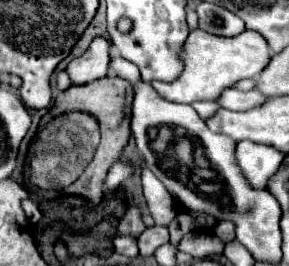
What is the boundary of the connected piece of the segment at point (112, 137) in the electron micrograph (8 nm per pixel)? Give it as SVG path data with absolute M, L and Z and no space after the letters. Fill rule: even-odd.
M106 76L106 78L100 78L100 80L88 82L88 84L76 84L76 86L70 86L68 90L64 90L64 92L60 92L56 96L54 106L50 110L52 116L64 114L64 112L74 112L74 110L94 114L98 118L98 122L100 122L100 134L102 134L102 142L100 142L92 162L86 166L84 174L76 182L72 182L72 186L64 188L66 194L84 196L94 204L98 204L102 200L106 174L108 174L110 166L120 158L120 154L122 154L122 150L124 150L124 146L128 144L128 138L130 138L132 98L134 98L132 84L128 80L124 80L124 78L118 78L118 76Z

